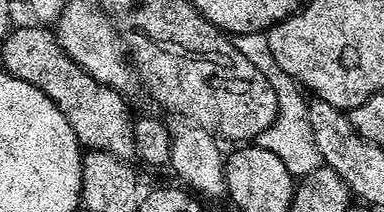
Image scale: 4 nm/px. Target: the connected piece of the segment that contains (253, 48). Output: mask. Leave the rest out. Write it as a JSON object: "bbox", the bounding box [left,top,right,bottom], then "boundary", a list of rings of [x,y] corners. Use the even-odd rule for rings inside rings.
{"bbox":[232,33,323,176],"boundary":[[[265,33],[235,34],[232,38],[232,46],[244,56],[248,56],[248,60],[256,64],[256,68],[260,68],[260,72],[266,77],[266,82],[276,92],[278,114],[274,118],[274,123],[258,134],[257,145],[263,146],[265,150],[276,152],[276,156],[280,156],[284,168],[288,168],[290,174],[295,176],[311,174],[323,165],[323,160],[320,156],[320,149],[316,146],[316,140],[313,138],[312,124],[309,123],[307,95],[299,88],[294,78],[288,76],[288,72],[284,72],[280,64],[276,64],[272,56],[272,48],[268,48]]]}

